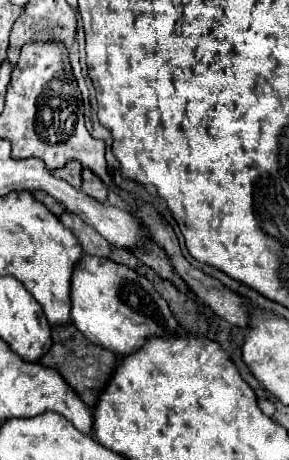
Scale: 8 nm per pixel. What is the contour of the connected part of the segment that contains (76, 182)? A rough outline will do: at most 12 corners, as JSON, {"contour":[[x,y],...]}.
{"contour":[[77,160],[53,176],[67,180],[73,188],[81,188],[81,164]]}

